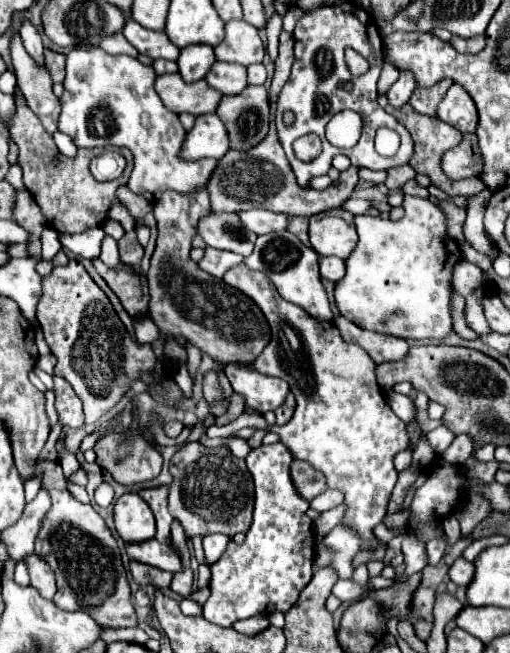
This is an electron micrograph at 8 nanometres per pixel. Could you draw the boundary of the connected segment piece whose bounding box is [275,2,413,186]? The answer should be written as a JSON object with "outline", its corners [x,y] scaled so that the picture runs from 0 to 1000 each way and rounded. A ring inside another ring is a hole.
{"outline":[[[673,3],[665,9],[637,9],[625,15],[598,18],[598,25],[582,34],[582,40],[575,46],[578,95],[575,95],[575,110],[571,110],[567,123],[551,138],[551,147],[543,147],[539,193],[543,193],[547,214],[555,221],[555,230],[567,242],[571,257],[590,285],[602,285],[606,273],[614,273],[614,270],[641,266],[653,239],[669,236],[669,233],[676,233],[676,239],[688,242],[688,251],[696,257],[724,257],[724,260],[763,260],[775,254],[794,254],[794,251],[802,251],[802,239],[810,239],[810,214],[806,214],[802,202],[794,196],[786,196],[786,190],[767,175],[759,175],[751,165],[743,165],[743,159],[739,159],[739,123],[743,123],[747,101],[751,101],[751,67],[724,61],[724,52],[720,52],[724,37],[727,37],[727,25],[712,12],[704,12],[692,3]],[[676,74],[692,74],[716,86],[716,92],[724,95],[720,113],[712,113],[704,119],[684,113],[684,107],[676,101],[676,89],[673,89]],[[680,165],[696,168],[712,181],[708,214],[688,230],[657,227],[637,211],[637,190],[661,172],[680,168]],[[559,168],[571,168],[578,175],[578,190],[571,196],[563,196],[551,184]],[[743,196],[767,196],[786,208],[786,224],[782,224],[778,236],[767,242],[743,239],[731,227],[731,211]],[[610,202],[618,202],[629,211],[633,233],[618,245],[594,248],[578,239],[575,217],[586,208],[598,208]]]}

